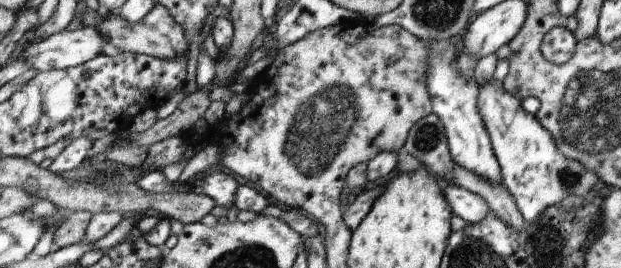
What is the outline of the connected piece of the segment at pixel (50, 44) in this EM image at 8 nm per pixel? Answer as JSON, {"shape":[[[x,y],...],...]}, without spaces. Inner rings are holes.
{"shape":[[[82,26],[77,30],[65,29],[51,37],[28,42],[23,49],[25,59],[38,72],[78,66],[103,54],[105,37],[98,27]]]}

